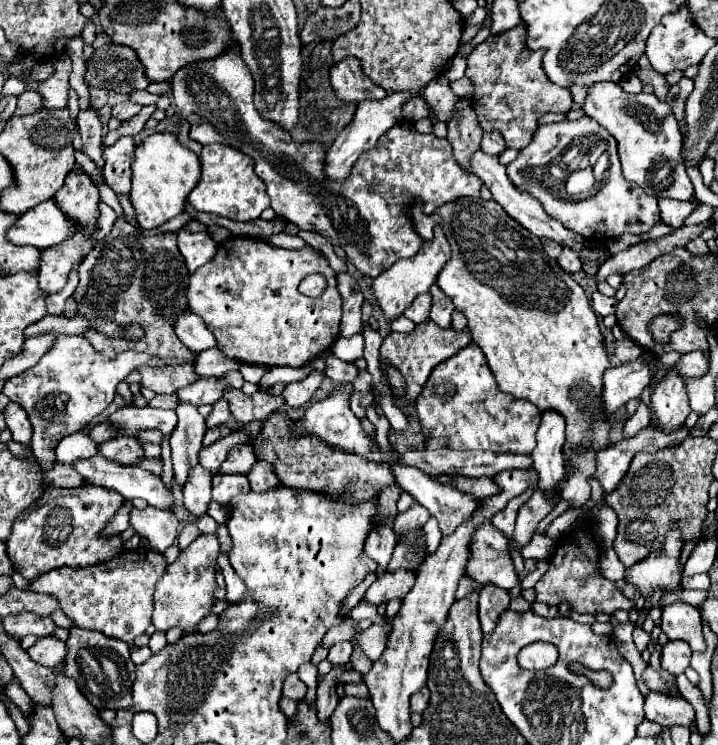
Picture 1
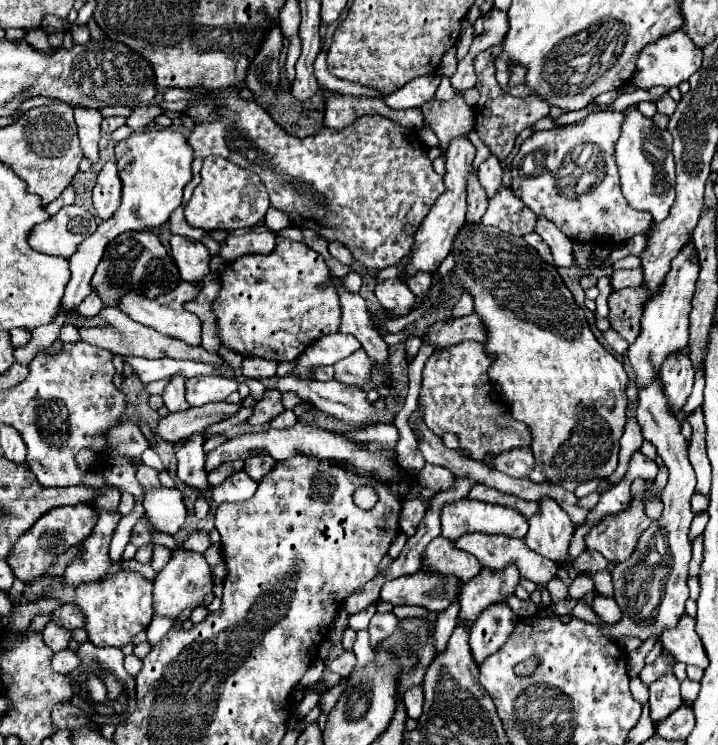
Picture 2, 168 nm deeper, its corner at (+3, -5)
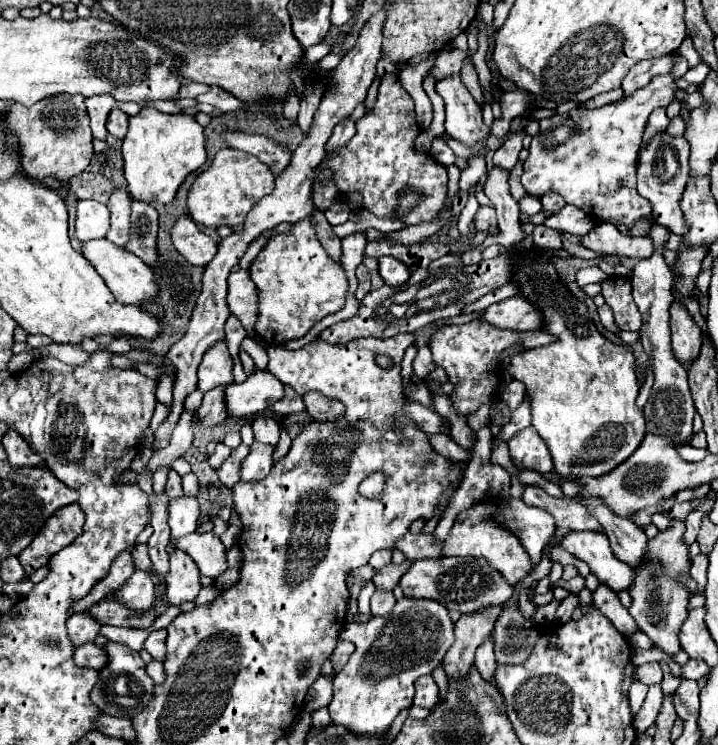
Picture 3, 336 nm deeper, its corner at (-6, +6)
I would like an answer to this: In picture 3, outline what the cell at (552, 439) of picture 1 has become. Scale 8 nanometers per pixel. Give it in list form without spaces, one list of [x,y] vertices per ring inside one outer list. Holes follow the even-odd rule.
[[[571,531],[561,541],[561,547],[565,547],[579,561],[585,561],[601,585],[607,585],[615,593],[631,589],[635,571],[611,553],[605,533]]]

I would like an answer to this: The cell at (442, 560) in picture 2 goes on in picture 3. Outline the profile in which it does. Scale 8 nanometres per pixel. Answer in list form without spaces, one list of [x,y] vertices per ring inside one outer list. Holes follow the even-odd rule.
[[[405,533],[401,539],[395,541],[395,549],[399,549],[407,559],[439,559],[443,543],[435,543],[433,535],[413,535]]]

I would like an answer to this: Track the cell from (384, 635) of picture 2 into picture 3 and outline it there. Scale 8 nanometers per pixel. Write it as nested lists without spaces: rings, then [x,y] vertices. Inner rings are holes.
[[[375,589],[373,597],[371,597],[371,613],[373,615],[385,615],[393,609],[393,605],[395,605],[395,597],[391,591]]]

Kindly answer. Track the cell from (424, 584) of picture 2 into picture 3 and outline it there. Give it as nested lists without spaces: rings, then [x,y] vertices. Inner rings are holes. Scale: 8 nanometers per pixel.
[[[441,557],[441,559],[419,559],[411,565],[411,569],[399,581],[403,593],[407,597],[425,597],[435,599],[447,609],[455,609],[459,613],[475,613],[481,607],[505,605],[513,595],[513,585],[505,581],[505,577],[493,569],[487,561],[479,557]]]

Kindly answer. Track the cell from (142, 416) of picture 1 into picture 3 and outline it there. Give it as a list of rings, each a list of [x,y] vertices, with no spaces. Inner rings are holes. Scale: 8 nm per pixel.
[[[255,371],[243,383],[227,387],[227,409],[231,417],[247,417],[267,411],[283,395],[283,383],[279,379],[269,371]]]

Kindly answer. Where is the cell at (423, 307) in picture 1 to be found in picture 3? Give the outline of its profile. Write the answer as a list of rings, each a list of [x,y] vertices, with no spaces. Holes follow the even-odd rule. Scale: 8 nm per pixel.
[[[379,257],[379,275],[389,287],[403,285],[409,279],[409,269],[395,257]]]

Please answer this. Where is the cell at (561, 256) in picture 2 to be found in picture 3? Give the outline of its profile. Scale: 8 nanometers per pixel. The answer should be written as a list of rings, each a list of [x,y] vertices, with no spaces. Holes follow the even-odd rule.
[[[553,191],[545,193],[545,195],[541,197],[541,203],[543,203],[543,211],[551,211],[551,213],[555,213],[555,211],[559,211],[559,209],[565,207],[563,197],[559,197],[559,195],[553,193]]]

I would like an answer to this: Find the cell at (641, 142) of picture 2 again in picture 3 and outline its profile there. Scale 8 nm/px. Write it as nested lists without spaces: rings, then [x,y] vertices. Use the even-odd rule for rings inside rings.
[[[665,131],[657,133],[647,145],[647,149],[639,153],[639,163],[637,163],[639,195],[651,203],[655,223],[663,225],[665,229],[669,229],[679,237],[683,237],[689,231],[683,211],[679,207],[679,199],[685,189],[687,177],[689,177],[689,143],[685,137],[669,137]]]

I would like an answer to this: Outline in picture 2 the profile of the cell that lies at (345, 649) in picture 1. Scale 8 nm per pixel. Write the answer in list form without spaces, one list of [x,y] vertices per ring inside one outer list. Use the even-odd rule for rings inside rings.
[[[344,652],[344,654],[340,654],[336,660],[330,662],[330,670],[338,672],[342,678],[346,678],[346,676],[350,674],[350,670],[354,668],[354,662],[356,662],[354,654],[352,654],[352,652]]]

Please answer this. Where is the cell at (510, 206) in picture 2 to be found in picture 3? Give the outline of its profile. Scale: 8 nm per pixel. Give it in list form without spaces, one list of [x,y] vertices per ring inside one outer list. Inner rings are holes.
[[[529,195],[529,197],[523,197],[523,199],[519,201],[519,209],[521,209],[521,213],[533,217],[535,213],[541,211],[541,201],[535,199],[535,197],[531,197],[531,195]]]

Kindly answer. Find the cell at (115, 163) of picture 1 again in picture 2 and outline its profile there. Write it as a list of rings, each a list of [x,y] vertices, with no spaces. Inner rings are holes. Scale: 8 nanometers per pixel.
[[[108,160],[100,170],[96,178],[96,186],[92,190],[94,208],[102,220],[108,220],[118,210],[120,196],[122,196],[122,182],[118,176],[116,160]]]

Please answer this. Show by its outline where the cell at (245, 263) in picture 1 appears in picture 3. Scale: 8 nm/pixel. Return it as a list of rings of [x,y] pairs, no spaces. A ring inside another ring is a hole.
[[[303,219],[285,235],[275,235],[259,251],[249,269],[259,291],[257,333],[269,345],[303,337],[325,315],[337,313],[347,301],[347,277],[339,261],[331,259],[319,245],[311,221]]]

